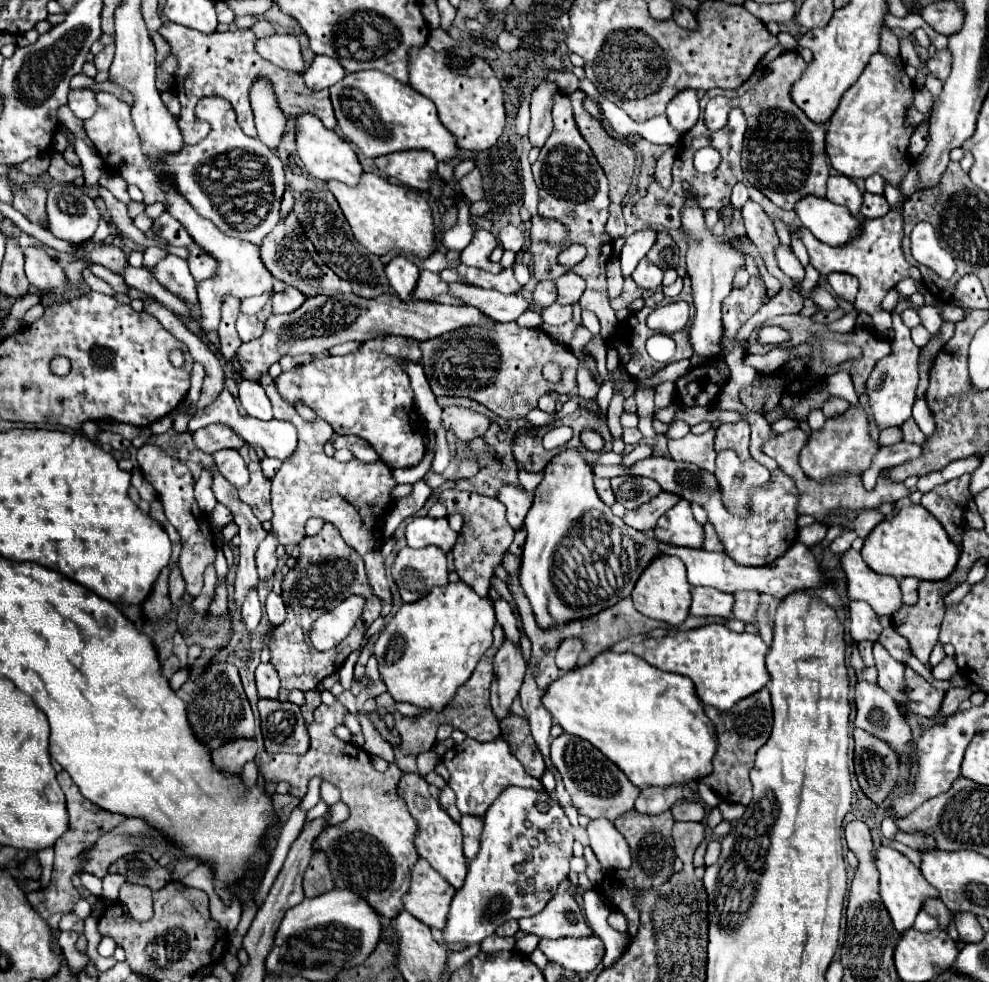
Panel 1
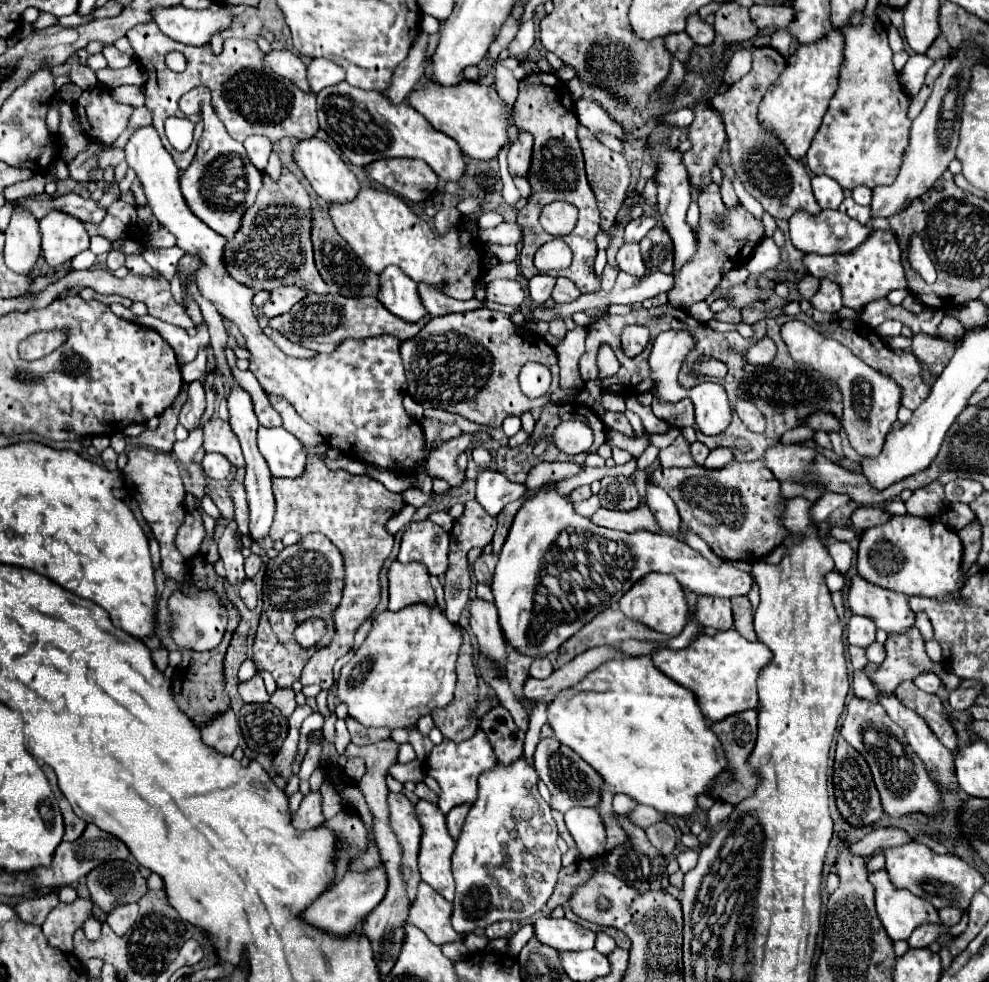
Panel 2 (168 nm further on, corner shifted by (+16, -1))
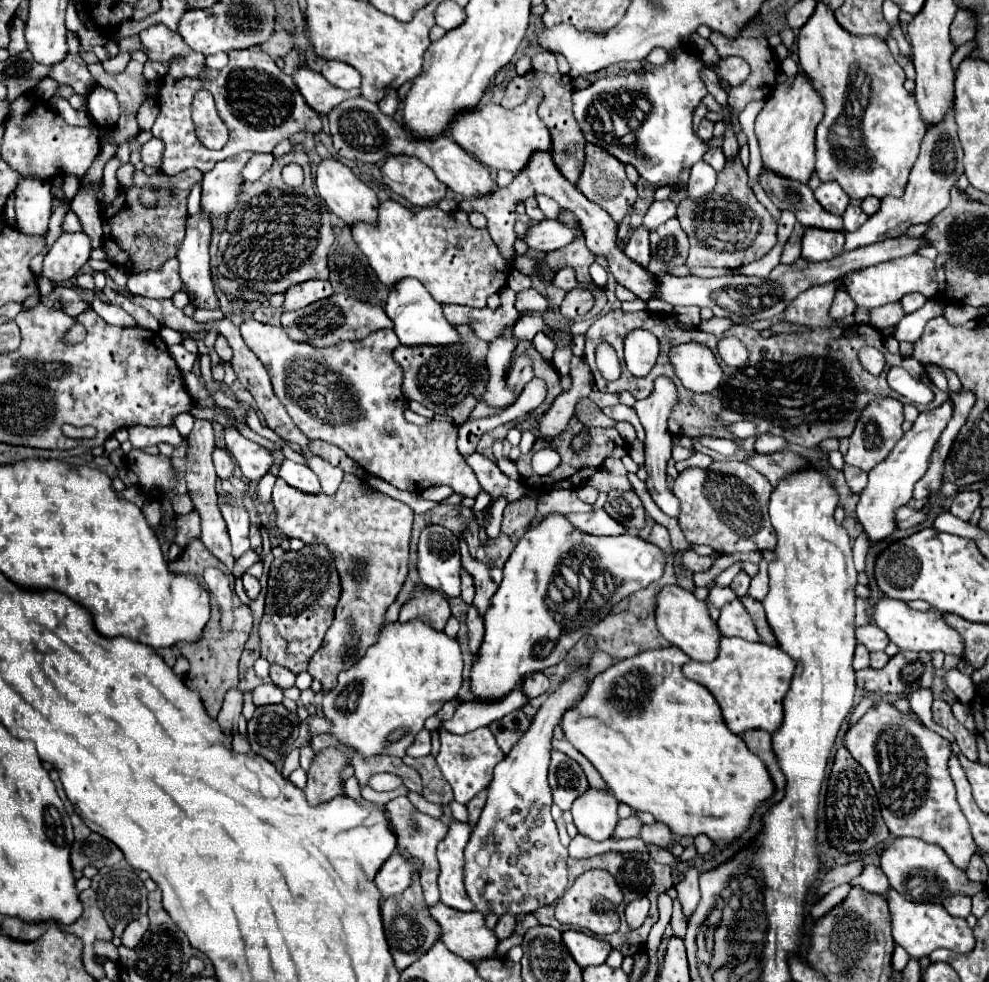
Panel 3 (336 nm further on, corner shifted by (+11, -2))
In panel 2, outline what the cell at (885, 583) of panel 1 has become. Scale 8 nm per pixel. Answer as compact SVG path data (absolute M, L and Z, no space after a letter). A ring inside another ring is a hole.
M860 576L852 580L848 604L854 614L874 620L874 624L888 634L906 634L916 622L916 614L904 594L868 584Z

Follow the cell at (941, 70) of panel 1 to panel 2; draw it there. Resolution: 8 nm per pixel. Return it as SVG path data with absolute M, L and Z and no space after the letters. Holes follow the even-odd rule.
M940 34L938 40L934 42L934 46L928 50L928 56L930 56L932 60L940 60L940 58L946 58L948 54L950 54L950 44L948 44L948 40Z

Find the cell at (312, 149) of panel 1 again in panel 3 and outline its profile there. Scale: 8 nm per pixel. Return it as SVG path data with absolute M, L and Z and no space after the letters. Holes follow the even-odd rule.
M327 157L327 159L321 159L321 163L317 165L317 177L315 177L315 183L317 183L317 191L319 195L323 197L323 201L327 203L327 207L337 215L341 217L347 225L353 225L357 221L365 221L365 223L375 223L377 219L377 207L379 207L379 199L375 195L375 191L365 185L345 163L333 159L333 157Z

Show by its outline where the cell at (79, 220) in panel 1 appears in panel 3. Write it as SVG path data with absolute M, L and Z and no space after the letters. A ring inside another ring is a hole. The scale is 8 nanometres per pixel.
M61 233L51 251L45 255L43 275L55 283L67 281L89 261L91 251L91 237L87 233Z

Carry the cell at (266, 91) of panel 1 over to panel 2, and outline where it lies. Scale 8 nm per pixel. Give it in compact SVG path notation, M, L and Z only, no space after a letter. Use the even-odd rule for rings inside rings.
M252 136L252 138L246 138L246 140L244 140L244 148L246 148L246 154L248 154L250 162L252 162L260 172L264 172L264 168L266 168L266 164L268 164L270 150L274 148L272 142L268 142L268 138L264 138L264 136Z

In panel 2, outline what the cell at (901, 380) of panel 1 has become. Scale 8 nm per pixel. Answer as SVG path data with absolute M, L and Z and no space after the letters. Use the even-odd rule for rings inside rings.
M792 320L782 326L782 338L796 362L812 366L824 378L834 380L844 394L844 416L842 426L846 430L850 446L862 456L878 456L884 444L886 434L896 422L896 412L900 408L900 388L888 376L876 374L868 364L860 358L852 356L852 352L834 339L824 338L814 328L806 326L800 320Z

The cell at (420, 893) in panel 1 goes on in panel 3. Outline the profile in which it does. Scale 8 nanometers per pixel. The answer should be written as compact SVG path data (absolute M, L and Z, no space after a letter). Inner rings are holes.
M445 903L429 907L429 913L441 927L441 941L455 955L467 961L495 955L499 941L493 931L485 927L485 917L481 913L463 913L453 907L445 907Z

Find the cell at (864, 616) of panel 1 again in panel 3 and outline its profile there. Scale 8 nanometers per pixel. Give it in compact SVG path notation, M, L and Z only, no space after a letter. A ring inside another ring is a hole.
M869 623L869 625L863 625L863 627L857 627L857 633L855 633L857 641L861 645L865 645L869 651L883 651L889 643L889 637L883 629L879 629L877 625Z

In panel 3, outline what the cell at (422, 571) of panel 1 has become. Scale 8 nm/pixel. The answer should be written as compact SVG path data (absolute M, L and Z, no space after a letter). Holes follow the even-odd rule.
M415 587L411 597L403 603L399 619L401 621L409 621L409 619L421 619L425 623L429 623L433 629L443 629L445 621L449 619L451 609L447 599L433 589L425 589L425 587Z

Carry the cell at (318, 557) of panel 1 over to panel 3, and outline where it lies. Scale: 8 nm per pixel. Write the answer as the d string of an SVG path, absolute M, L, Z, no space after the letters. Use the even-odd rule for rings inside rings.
M305 545L301 551L285 551L277 557L269 571L265 615L259 625L261 657L295 675L307 671L309 659L321 647L325 631L333 621L339 595L339 573L335 559L325 545Z

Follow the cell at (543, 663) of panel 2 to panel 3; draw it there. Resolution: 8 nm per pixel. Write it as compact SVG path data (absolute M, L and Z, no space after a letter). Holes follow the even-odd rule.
M541 671L525 677L525 683L523 683L523 693L533 699L533 697L539 697L541 693L545 693L549 689L549 679L547 675L543 675Z

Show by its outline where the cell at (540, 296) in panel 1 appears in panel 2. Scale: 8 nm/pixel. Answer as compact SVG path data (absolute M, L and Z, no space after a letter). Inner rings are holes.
M538 274L538 276L534 276L532 280L530 280L530 298L534 300L534 302L538 302L538 304L544 304L548 298L550 298L550 294L552 294L552 288L554 288L554 284L556 284L556 278L552 278L552 276L548 276L548 274Z

